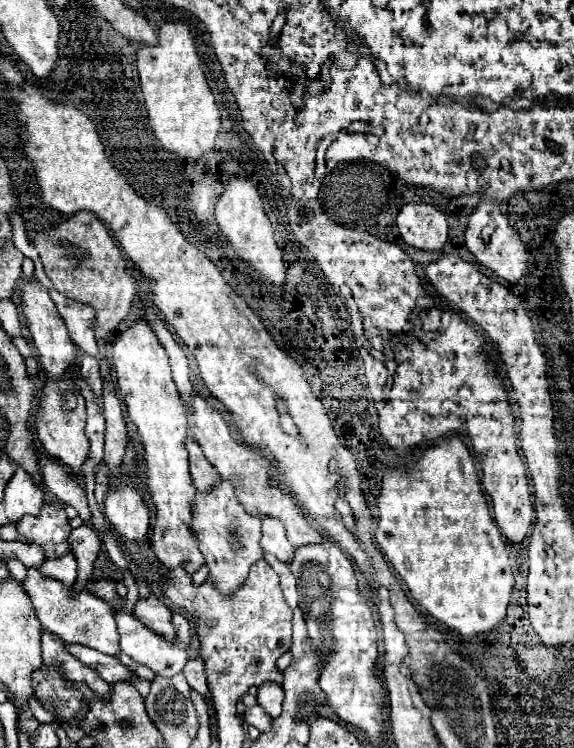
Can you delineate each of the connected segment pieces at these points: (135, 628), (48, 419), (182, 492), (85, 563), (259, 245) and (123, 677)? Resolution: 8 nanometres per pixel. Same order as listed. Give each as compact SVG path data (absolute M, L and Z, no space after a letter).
M119 612L115 614L117 620L117 628L121 634L121 652L125 652L127 656L131 656L135 662L149 666L155 674L159 676L175 676L183 670L183 666L187 664L187 660L195 657L200 651L200 644L195 633L192 634L189 644L181 646L179 644L171 644L169 640L165 640L163 636L151 632L141 620L137 620L133 614L129 612Z
M49 380L43 384L41 394L39 394L39 404L33 410L35 416L35 430L37 430L37 438L43 444L43 448L47 450L47 454L55 460L59 460L61 464L65 464L71 472L79 472L81 464L87 458L87 450L89 450L89 440L85 436L85 400L81 394L77 394L77 408L73 412L63 412L63 404L61 404L61 390L65 388L73 388L73 384L69 380Z
M137 318L113 344L113 370L119 392L127 406L129 420L137 426L139 438L145 450L143 480L155 502L155 526L153 526L153 552L167 568L183 566L187 572L195 572L205 560L199 552L195 534L191 534L191 502L195 498L195 486L189 476L187 450L183 440L187 436L187 410L179 398L177 386L171 378L169 358L159 344L155 332L145 318Z
M83 524L83 526L79 526L71 532L69 544L71 544L71 550L73 550L73 554L77 558L77 564L79 564L75 586L83 588L83 586L87 586L87 580L93 574L93 562L99 554L101 540L99 540L99 534L91 526Z
M232 176L225 186L225 192L221 194L217 202L217 222L225 238L231 242L233 250L255 270L269 280L273 286L283 286L285 284L285 262L281 258L281 248L277 246L273 238L273 228L271 222L265 214L263 200L256 187L252 184L249 177Z
M67 644L67 650L73 656L77 656L83 664L95 668L107 684L131 682L133 678L137 678L137 674L133 670L129 670L127 666L123 666L115 656L107 656L107 654L101 654L101 652L93 650L93 648L79 646L79 644Z

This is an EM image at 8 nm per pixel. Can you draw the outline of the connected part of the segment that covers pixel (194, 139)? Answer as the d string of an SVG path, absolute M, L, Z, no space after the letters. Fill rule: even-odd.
M165 22L159 30L159 42L137 50L137 68L149 122L159 142L183 158L201 158L211 150L221 126L221 114L201 70L189 26Z

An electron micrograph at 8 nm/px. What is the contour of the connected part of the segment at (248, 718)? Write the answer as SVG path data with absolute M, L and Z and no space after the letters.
M255 704L253 708L247 708L247 714L243 716L243 720L255 728L259 728L261 732L271 730L271 716L267 716L267 712L263 712L263 708L259 704Z

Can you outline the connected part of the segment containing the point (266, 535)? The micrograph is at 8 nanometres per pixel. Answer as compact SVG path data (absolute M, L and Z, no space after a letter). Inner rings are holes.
M265 516L263 518L263 536L261 536L261 548L265 552L271 552L281 562L289 562L293 556L293 546L285 536L283 524L279 520Z

